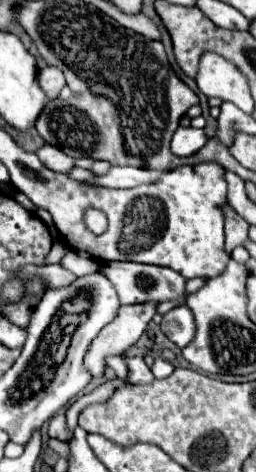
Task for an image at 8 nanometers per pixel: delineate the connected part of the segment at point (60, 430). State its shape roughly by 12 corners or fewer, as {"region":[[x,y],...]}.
{"region":[[62,412],[50,420],[48,436],[70,441],[66,418]]}

